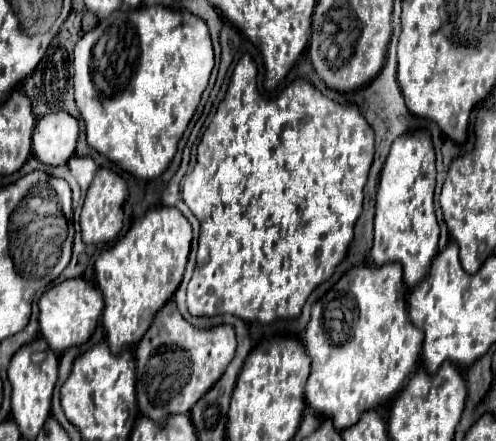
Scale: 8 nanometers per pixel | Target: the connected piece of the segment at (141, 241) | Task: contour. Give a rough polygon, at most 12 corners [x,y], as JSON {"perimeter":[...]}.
{"perimeter":[[152,208],[96,258],[114,354],[176,292],[192,226]]}

